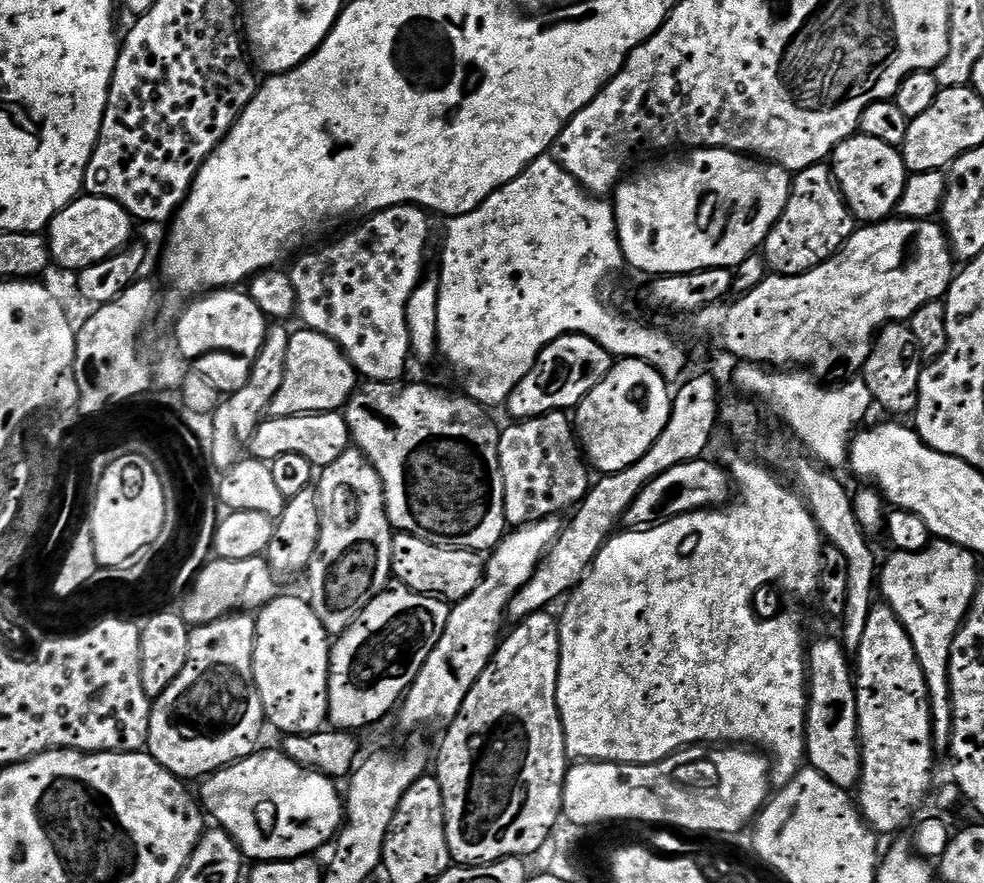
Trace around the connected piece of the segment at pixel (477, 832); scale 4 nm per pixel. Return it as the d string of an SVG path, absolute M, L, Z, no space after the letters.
M545 610L543 612L530 614L525 620L519 621L519 623L513 627L516 629L514 629L512 633L509 631L507 635L501 639L500 644L496 648L496 653L492 655L491 662L486 666L486 670L482 670L482 674L478 678L478 682L474 682L470 694L466 694L466 702L462 702L462 710L458 710L458 714L452 719L452 723L447 725L445 732L448 733L445 734L444 741L440 744L440 752L438 748L438 751L435 753L434 775L436 781L442 786L442 802L444 803L444 817L446 818L446 842L448 843L448 849L450 850L453 861L455 861L457 865L467 866L469 864L489 864L490 862L501 860L507 856L532 858L538 848L542 846L542 842L546 841L546 838L550 836L551 832L556 827L558 818L562 815L562 809L564 807L564 780L568 777L570 757L566 750L566 738L564 737L564 731L562 730L562 718L560 717L560 711L558 710L558 702L556 701L556 695L558 694L558 670L560 669L560 622L555 615L551 616L550 613L551 611Z

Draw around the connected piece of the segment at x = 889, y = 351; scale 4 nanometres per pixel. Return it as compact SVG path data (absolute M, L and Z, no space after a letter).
M907 323L889 324L887 328L878 332L872 342L872 353L866 362L862 378L866 386L870 386L870 394L877 405L880 404L888 412L893 412L893 417L904 418L907 414L915 413L916 403L918 402L918 388L920 379L924 373L926 361L922 350L918 346L918 338L914 338L914 330Z

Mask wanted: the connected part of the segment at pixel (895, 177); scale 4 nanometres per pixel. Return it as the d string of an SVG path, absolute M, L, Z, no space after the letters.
M863 134L842 141L830 157L830 167L836 184L840 187L840 193L852 209L853 217L860 222L889 219L896 212L898 202L904 197L906 182L910 179L900 148L878 142L878 138Z

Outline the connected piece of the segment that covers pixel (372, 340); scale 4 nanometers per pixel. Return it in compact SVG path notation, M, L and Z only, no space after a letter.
M399 204L375 212L349 236L317 252L308 250L297 255L294 260L296 265L290 268L298 316L304 319L303 327L318 334L326 334L348 355L357 373L363 379L365 376L368 382L391 384L399 381L403 377L400 375L408 368L408 356L413 355L407 306L414 290L426 276L424 259L428 256L428 243L432 240L432 224L428 219L429 213L415 204Z

